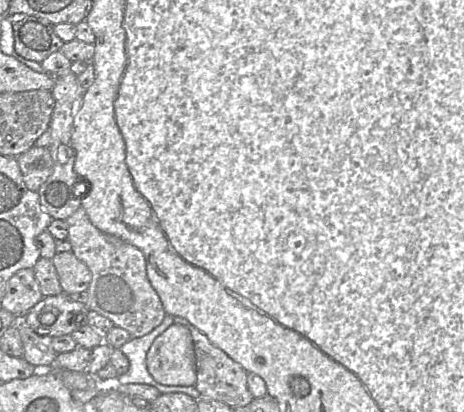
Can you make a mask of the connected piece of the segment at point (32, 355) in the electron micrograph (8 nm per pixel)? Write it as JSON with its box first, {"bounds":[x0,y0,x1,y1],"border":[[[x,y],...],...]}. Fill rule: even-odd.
{"bounds":[16,318,58,371],"border":[[[23,318],[17,320],[16,326],[24,349],[23,358],[36,366],[37,371],[49,368],[58,354],[52,347],[52,337],[35,333],[23,323]]]}

